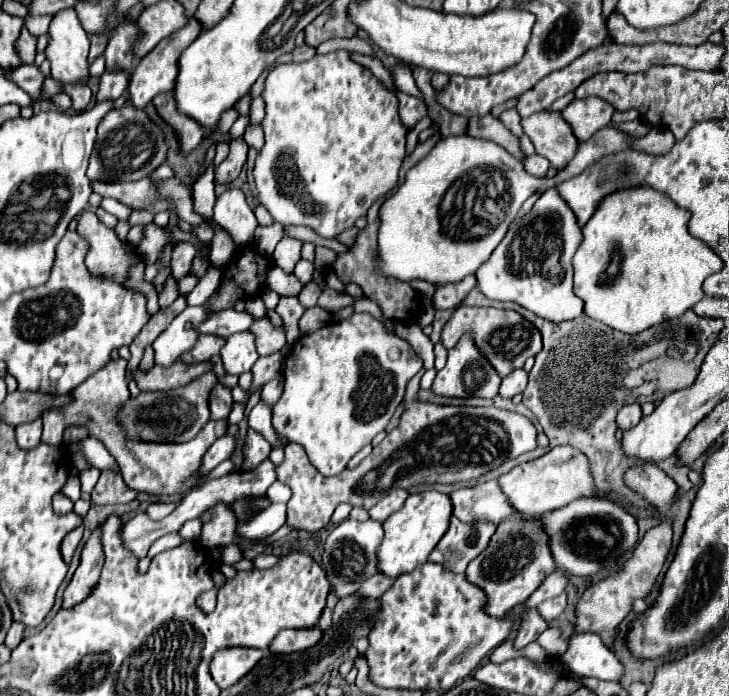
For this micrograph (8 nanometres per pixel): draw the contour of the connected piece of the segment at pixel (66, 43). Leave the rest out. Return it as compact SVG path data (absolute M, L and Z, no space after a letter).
M64 9L52 17L46 57L52 63L52 79L64 85L88 85L88 35L74 9Z

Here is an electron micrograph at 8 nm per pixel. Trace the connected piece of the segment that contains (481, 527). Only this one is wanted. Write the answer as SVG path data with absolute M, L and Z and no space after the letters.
M452 517L448 531L434 547L428 561L442 563L446 569L454 573L464 573L468 563L486 549L494 531L496 525L490 521L462 523L456 517Z

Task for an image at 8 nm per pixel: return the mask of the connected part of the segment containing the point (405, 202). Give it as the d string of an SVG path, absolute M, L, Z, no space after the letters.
M604 127L578 147L574 159L564 171L556 177L540 179L528 175L514 155L492 141L468 135L440 139L432 151L406 173L398 191L380 207L374 271L400 283L410 283L414 279L428 281L436 287L458 283L466 275L474 275L478 267L488 261L522 203L534 191L546 191L582 173L588 165L608 153L632 147L644 153L664 155L672 145L674 135L668 129L652 127L646 137L634 139L626 133Z

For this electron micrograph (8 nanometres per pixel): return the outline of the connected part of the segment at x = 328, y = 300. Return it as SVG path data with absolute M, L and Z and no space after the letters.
M324 289L320 299L318 299L318 307L322 307L328 313L338 313L342 307L352 305L352 297L348 293L336 293L332 289Z

